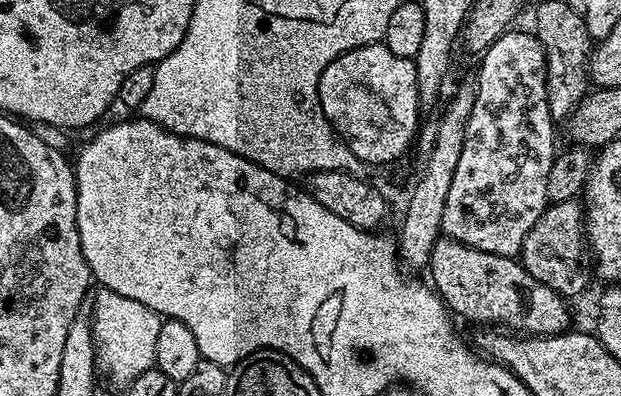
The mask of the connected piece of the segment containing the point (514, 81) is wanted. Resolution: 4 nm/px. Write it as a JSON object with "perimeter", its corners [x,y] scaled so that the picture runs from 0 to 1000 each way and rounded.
{"perimeter":[[[826,71],[795,101],[771,157],[773,189],[763,205],[763,283],[757,283],[750,364],[744,364],[744,396],[738,404],[731,457],[725,462],[725,495],[718,495],[712,583],[733,611],[757,626],[831,652],[842,634],[847,596],[857,588],[860,566],[866,566],[870,548],[884,528],[879,444],[886,444],[886,414],[899,386],[879,242],[879,141],[862,83],[842,86],[836,71]]]}

